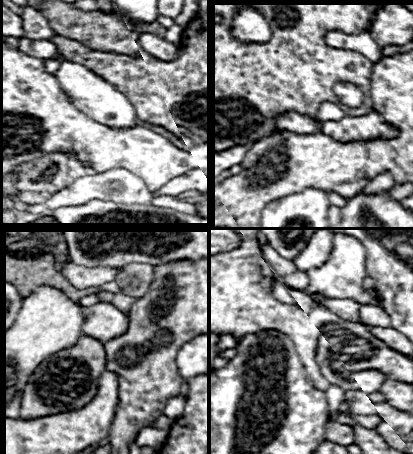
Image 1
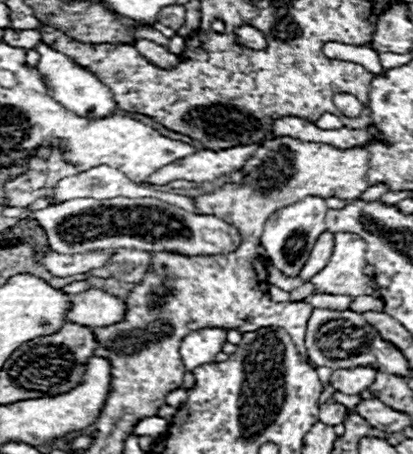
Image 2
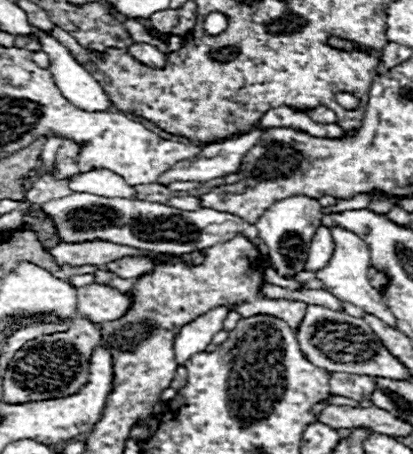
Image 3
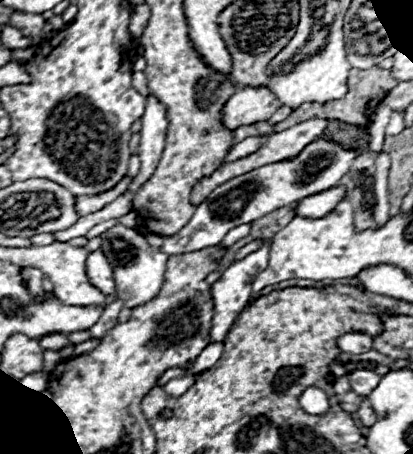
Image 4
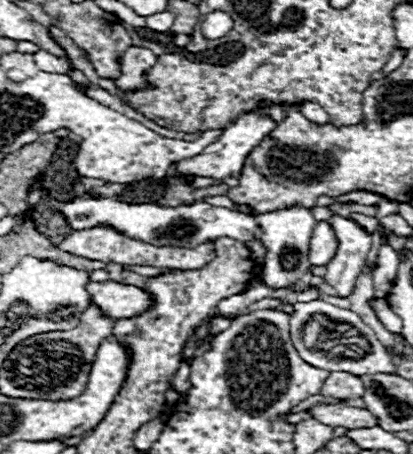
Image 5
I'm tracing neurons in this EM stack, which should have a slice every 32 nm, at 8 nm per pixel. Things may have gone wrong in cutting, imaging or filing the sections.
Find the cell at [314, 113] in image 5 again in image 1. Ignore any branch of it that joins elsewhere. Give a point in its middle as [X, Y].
[329, 111]

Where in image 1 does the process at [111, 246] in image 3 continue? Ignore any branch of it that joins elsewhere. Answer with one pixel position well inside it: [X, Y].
[78, 277]

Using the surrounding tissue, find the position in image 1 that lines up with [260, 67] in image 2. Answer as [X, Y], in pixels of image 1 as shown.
[260, 56]

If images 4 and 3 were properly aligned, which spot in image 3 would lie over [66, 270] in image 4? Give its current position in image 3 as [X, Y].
[348, 268]

